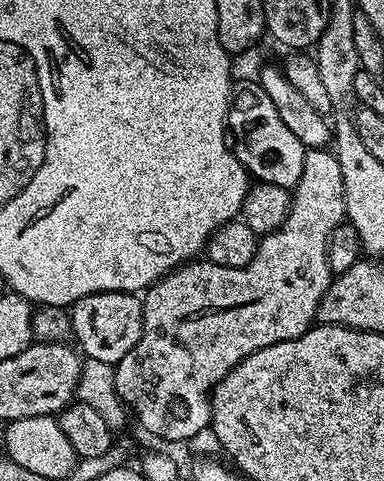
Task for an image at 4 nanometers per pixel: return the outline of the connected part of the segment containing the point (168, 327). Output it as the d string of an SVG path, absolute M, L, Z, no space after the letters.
M329 148L307 149L304 155L304 171L292 190L290 210L284 219L282 228L265 234L259 240L256 255L252 255L252 259L243 269L216 265L209 259L195 259L179 265L170 273L166 273L159 281L154 282L149 289L145 290L142 297L142 334L140 339L136 343L136 347L132 347L132 351L128 351L128 355L124 355L124 359L120 359L114 366L115 389L119 399L132 414L133 420L135 417L152 436L163 437L166 441L186 441L189 437L196 436L202 428L205 430L210 423L211 392L214 386L220 383L220 379L224 379L224 375L228 375L228 371L236 368L248 355L252 355L264 347L272 347L272 343L296 339L307 333L315 324L320 299L324 299L324 291L328 291L332 280L332 274L328 267L328 239L332 235L332 231L336 231L336 227L345 221L344 175L340 175L340 163L336 163L334 154Z

